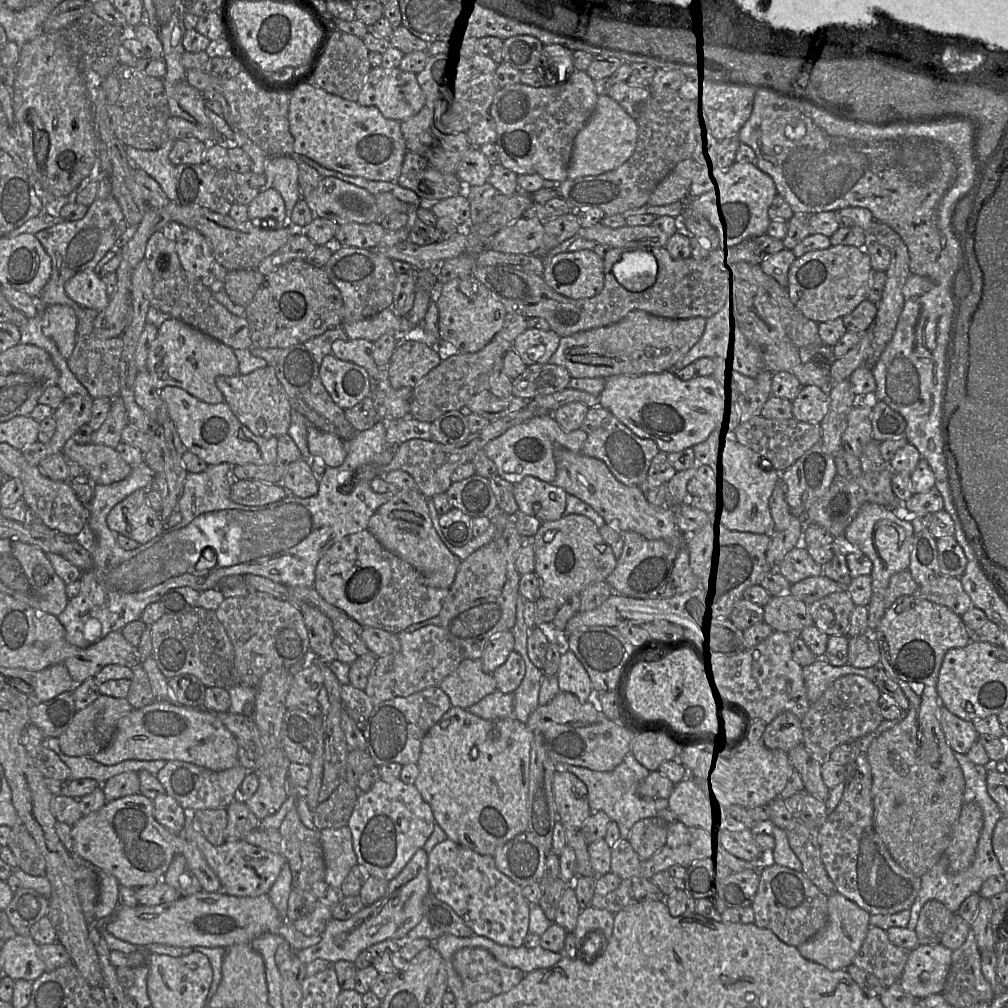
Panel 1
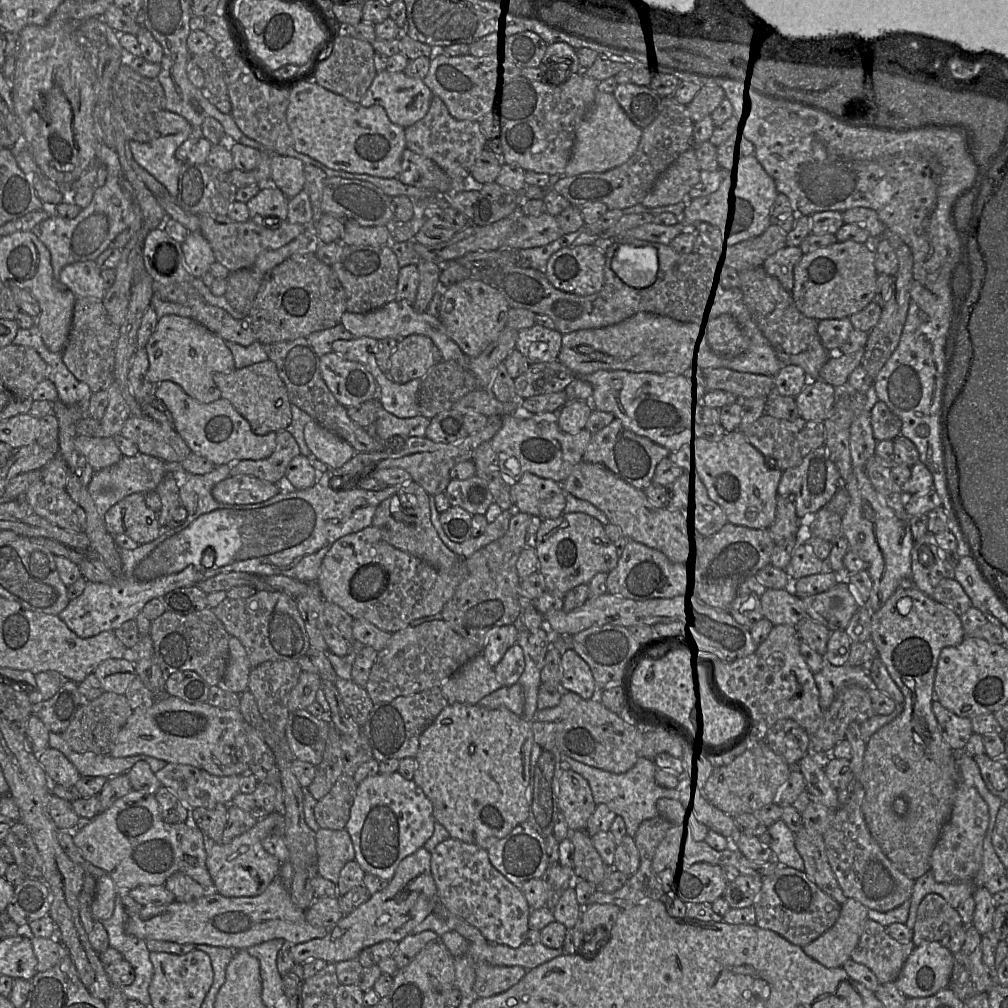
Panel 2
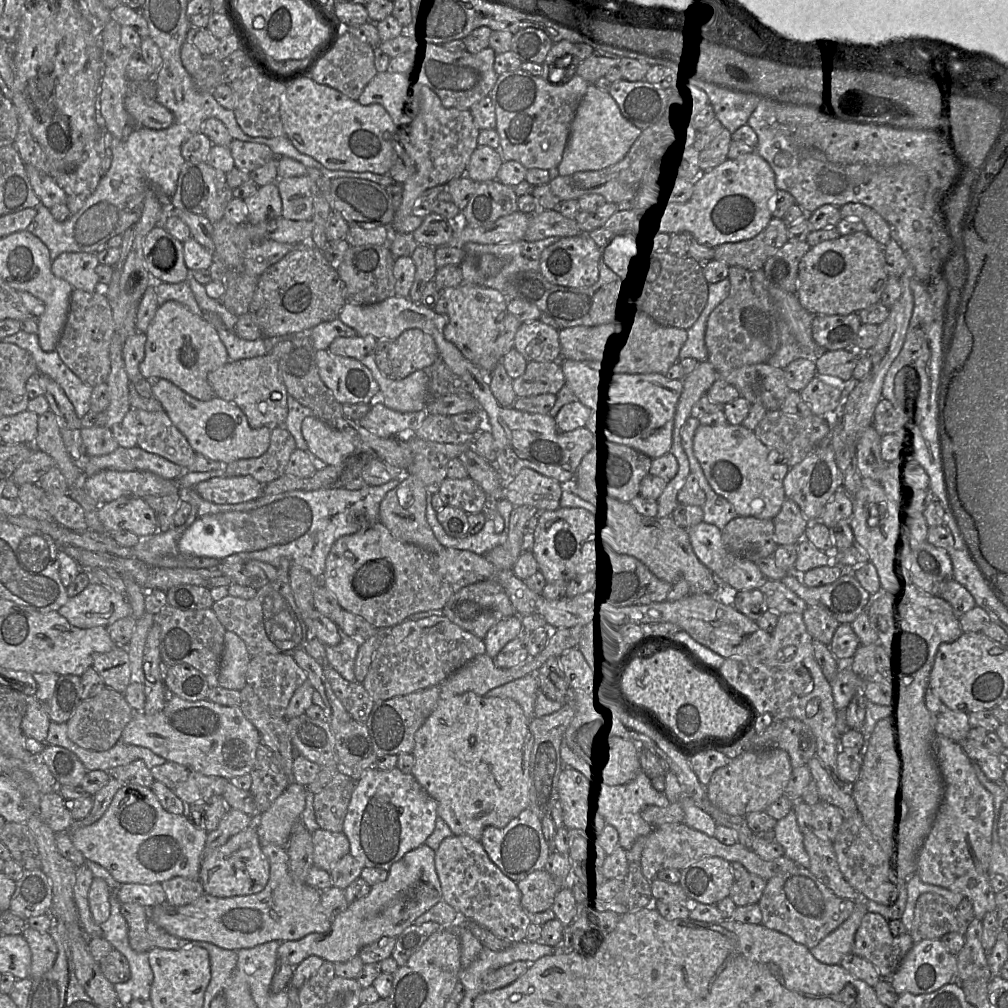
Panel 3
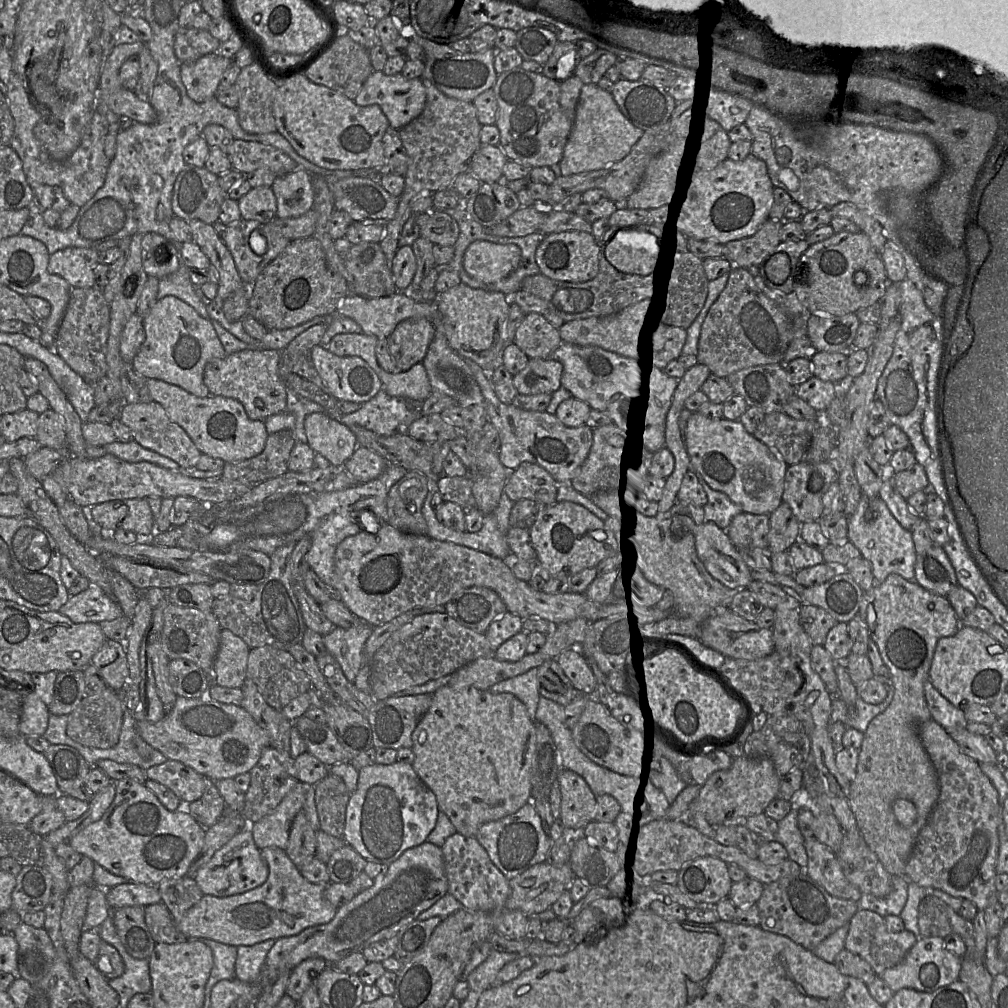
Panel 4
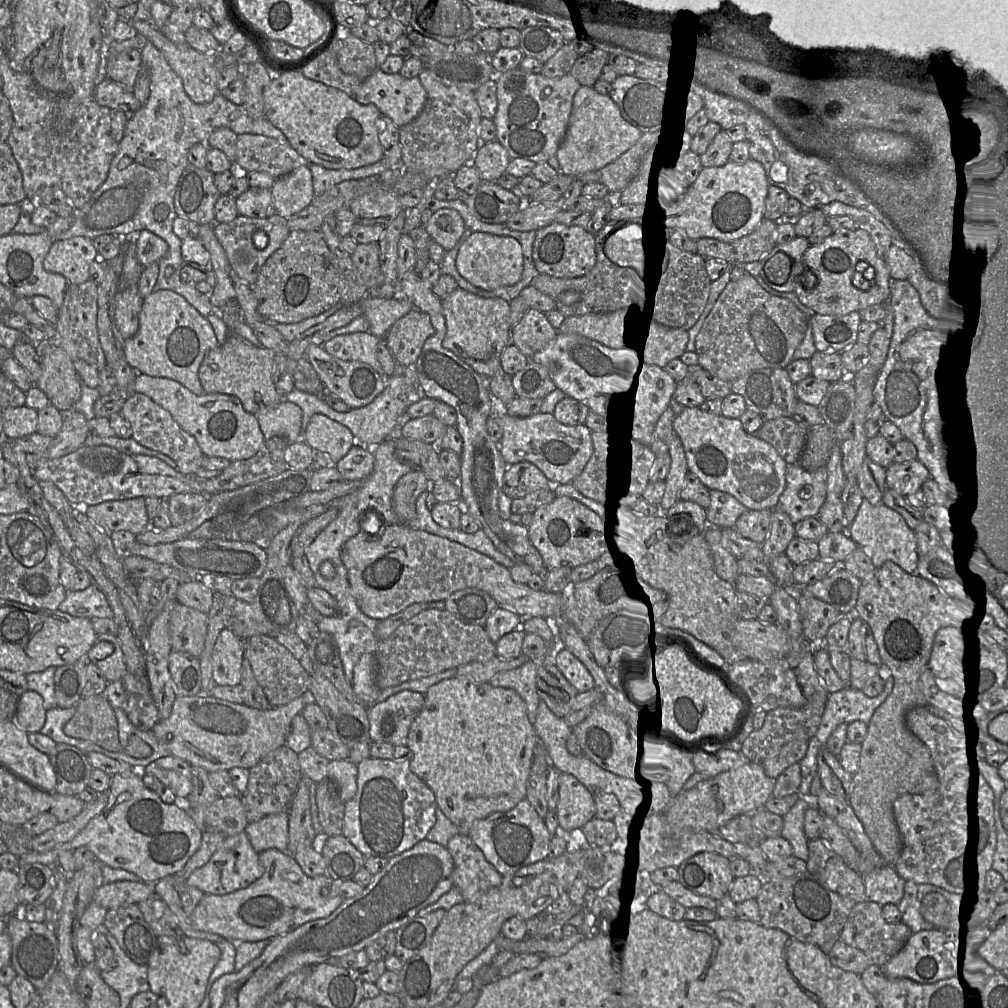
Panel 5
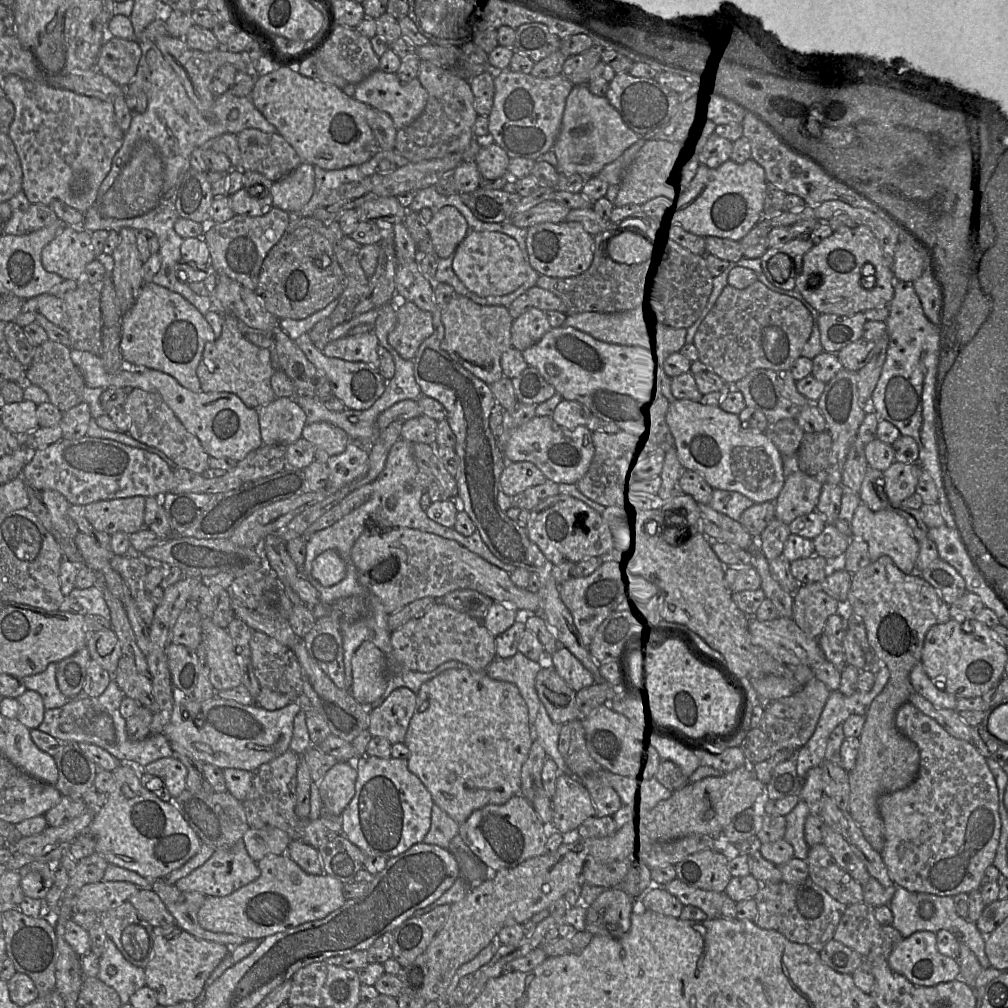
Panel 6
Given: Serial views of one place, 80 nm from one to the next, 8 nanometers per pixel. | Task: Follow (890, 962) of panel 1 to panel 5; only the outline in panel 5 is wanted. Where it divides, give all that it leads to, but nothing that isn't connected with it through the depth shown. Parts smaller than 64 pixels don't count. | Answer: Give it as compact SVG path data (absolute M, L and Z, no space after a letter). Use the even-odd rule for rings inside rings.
M870 901L856 903L839 934L839 941L862 951L872 964L882 967L906 944L912 931L902 922L889 924L882 917L882 906Z

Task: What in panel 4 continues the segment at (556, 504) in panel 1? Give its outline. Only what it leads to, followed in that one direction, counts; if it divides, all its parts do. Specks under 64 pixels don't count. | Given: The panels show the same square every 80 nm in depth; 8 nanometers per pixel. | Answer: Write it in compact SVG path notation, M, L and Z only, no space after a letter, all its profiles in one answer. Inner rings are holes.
M523 462L508 472L504 493L513 501L533 500L545 506L557 502L559 483L541 466Z

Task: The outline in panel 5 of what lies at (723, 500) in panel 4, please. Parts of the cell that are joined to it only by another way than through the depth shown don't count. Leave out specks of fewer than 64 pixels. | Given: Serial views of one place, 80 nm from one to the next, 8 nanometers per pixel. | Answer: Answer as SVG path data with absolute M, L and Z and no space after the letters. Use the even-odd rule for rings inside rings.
M710 489L710 505L706 509L707 523L720 528L733 528L742 513L748 510L731 494Z

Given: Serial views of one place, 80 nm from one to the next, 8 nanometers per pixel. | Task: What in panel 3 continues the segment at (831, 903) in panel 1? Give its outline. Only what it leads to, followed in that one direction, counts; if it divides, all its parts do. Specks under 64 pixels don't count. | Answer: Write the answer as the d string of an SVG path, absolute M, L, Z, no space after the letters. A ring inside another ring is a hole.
M862 897L855 900L852 914L816 946L809 949L815 959L825 964L836 965L840 964L844 956L851 953L856 931L868 912L866 900Z

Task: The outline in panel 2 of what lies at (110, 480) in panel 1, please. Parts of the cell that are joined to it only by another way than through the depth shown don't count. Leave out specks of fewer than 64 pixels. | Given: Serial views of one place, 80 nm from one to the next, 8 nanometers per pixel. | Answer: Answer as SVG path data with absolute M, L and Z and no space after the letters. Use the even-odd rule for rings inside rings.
M77 435L75 447L85 456L95 472L115 465L123 457L113 437Z

